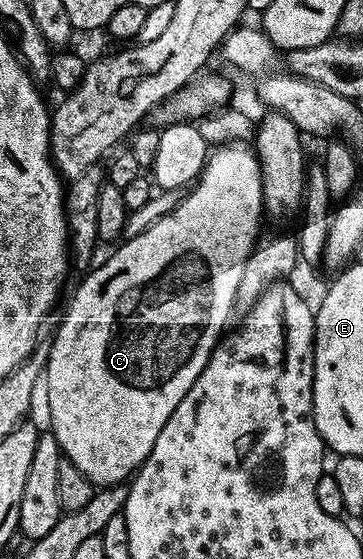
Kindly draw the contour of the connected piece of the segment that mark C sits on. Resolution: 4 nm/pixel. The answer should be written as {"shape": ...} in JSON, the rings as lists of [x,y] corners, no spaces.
{"shape":[[[247,143],[220,145],[208,156],[203,172],[190,186],[189,192],[180,200],[176,209],[169,211],[169,215],[157,219],[157,223],[141,231],[141,235],[126,238],[118,246],[120,249],[104,265],[97,266],[76,287],[75,294],[71,297],[71,306],[68,307],[67,314],[64,315],[63,322],[60,323],[51,345],[49,344],[45,362],[45,389],[47,385],[47,409],[51,412],[50,432],[54,433],[57,443],[63,448],[64,458],[71,461],[73,467],[77,467],[77,471],[81,471],[81,475],[85,475],[96,487],[126,482],[143,466],[149,451],[153,451],[153,443],[157,443],[157,435],[161,435],[161,427],[169,423],[169,415],[177,411],[177,403],[185,399],[189,387],[197,383],[197,375],[205,371],[205,363],[209,363],[211,352],[214,351],[217,342],[228,328],[226,327],[227,320],[235,313],[237,287],[243,278],[245,263],[261,233],[259,220],[264,220],[264,217],[263,184],[261,183],[259,159],[255,156],[254,148]]]}

